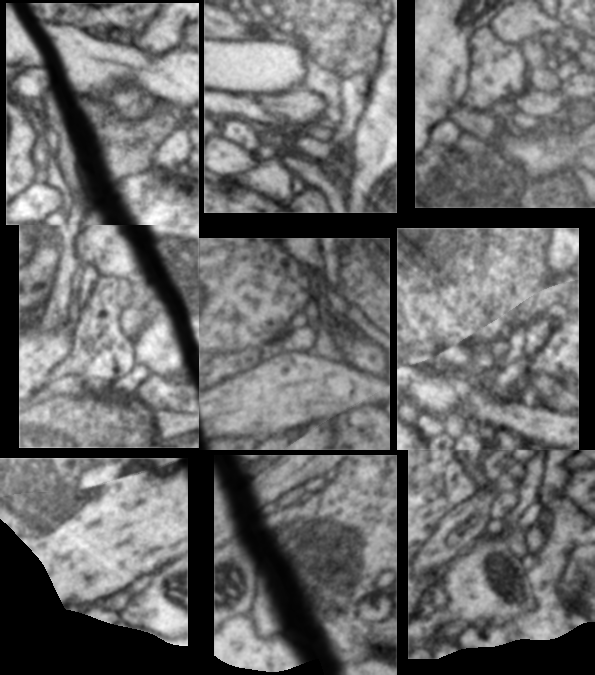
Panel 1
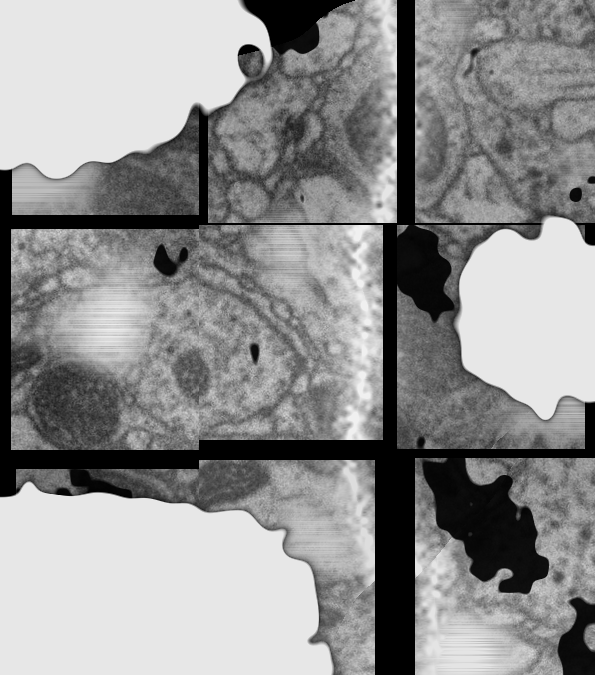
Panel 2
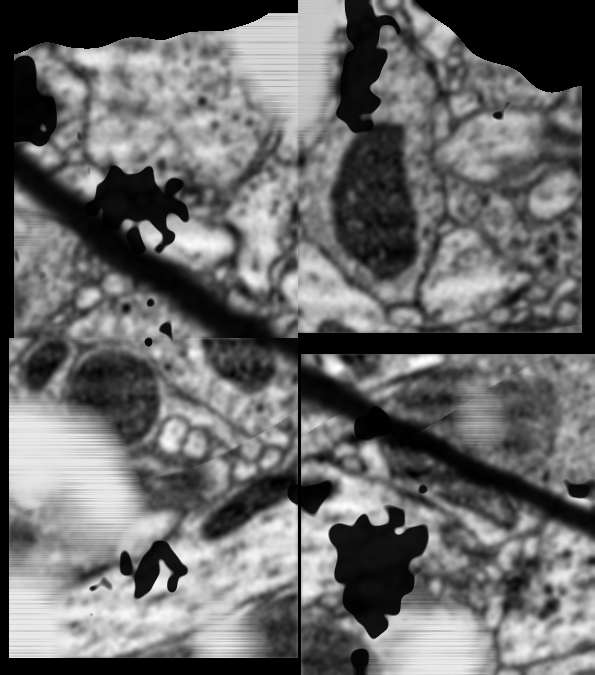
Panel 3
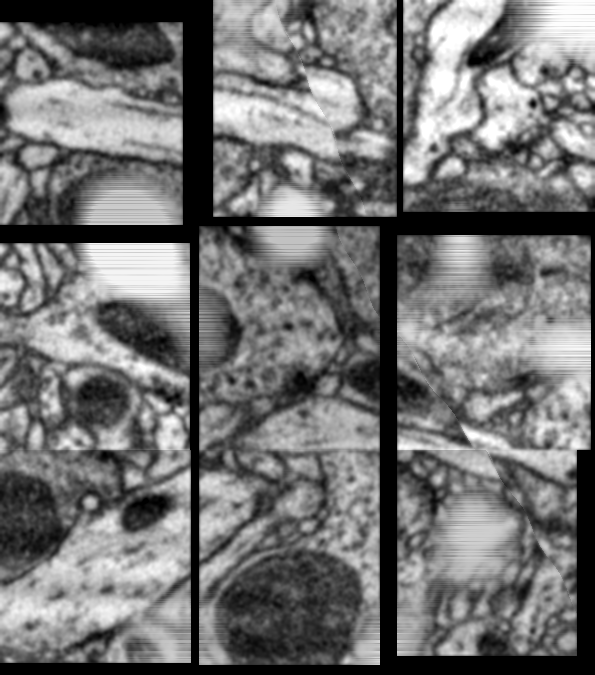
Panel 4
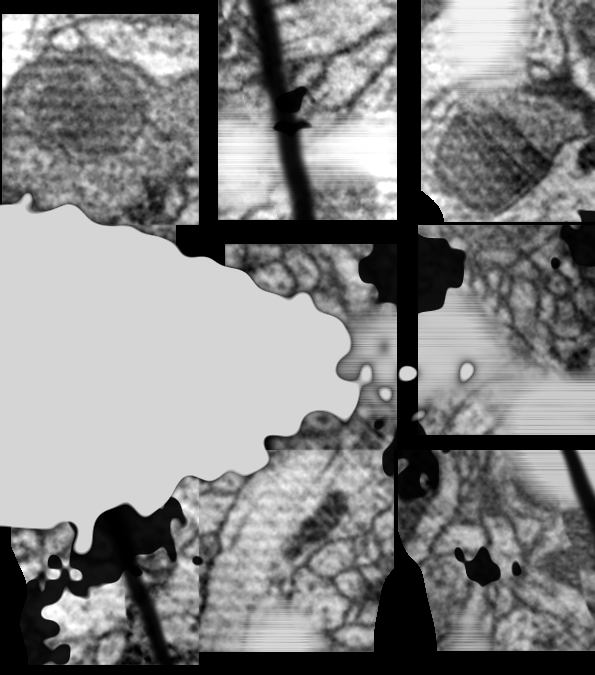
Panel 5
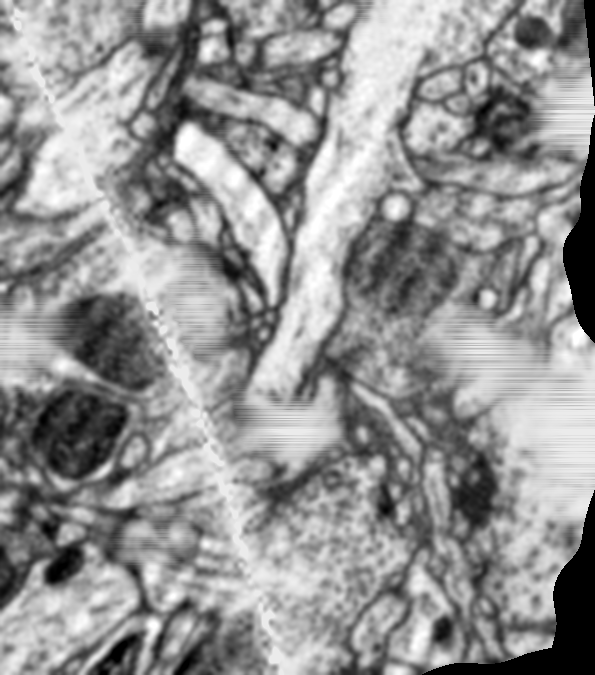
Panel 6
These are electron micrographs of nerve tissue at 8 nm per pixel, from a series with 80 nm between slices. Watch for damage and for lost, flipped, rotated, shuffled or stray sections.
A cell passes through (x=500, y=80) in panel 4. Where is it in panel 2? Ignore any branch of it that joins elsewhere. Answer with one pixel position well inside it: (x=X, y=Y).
(x=479, y=201)

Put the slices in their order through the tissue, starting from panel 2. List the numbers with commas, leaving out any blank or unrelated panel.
2, 3, 4, 1, 5, 6

